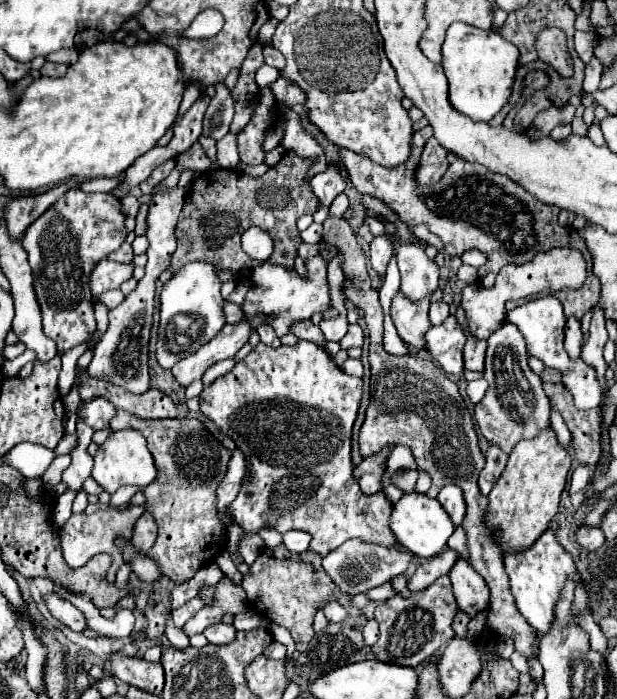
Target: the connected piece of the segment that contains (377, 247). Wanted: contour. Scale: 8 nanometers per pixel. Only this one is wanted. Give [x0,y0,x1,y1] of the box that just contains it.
[369,234,393,276]

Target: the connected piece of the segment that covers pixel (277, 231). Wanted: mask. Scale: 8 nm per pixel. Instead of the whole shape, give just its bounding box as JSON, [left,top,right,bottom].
[171,152,319,272]

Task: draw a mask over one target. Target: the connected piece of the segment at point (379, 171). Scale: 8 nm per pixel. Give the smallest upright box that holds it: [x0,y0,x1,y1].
[341,126,591,288]

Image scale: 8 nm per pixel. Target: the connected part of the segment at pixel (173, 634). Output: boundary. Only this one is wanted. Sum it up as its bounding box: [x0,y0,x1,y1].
[165,618,189,648]

